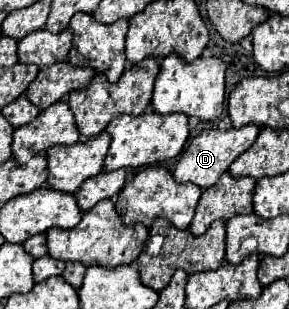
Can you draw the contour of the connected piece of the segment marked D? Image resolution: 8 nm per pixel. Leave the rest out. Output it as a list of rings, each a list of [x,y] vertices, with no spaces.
[[[247,124],[243,128],[231,128],[227,132],[221,132],[221,130],[203,130],[199,136],[195,136],[191,140],[191,144],[185,148],[185,152],[181,154],[175,170],[173,170],[173,178],[175,182],[179,184],[185,184],[185,182],[191,182],[191,184],[197,184],[201,190],[207,190],[211,186],[215,186],[215,182],[219,180],[219,176],[223,172],[227,172],[229,164],[241,156],[245,150],[249,150],[255,142],[259,134],[259,128],[253,126],[253,124]]]

